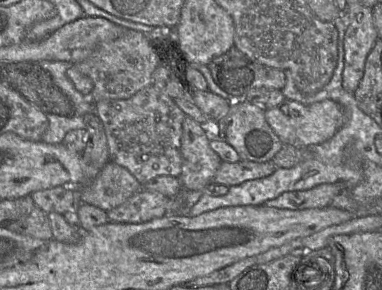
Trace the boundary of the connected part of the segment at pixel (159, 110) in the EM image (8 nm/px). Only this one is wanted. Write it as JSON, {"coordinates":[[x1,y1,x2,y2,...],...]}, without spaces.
{"coordinates":[[149,85,127,99,94,102,94,111,105,129,110,161,129,170,141,185,157,176,179,178,182,124,186,115,171,97]]}

